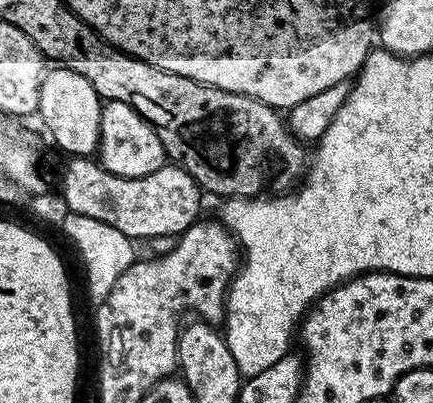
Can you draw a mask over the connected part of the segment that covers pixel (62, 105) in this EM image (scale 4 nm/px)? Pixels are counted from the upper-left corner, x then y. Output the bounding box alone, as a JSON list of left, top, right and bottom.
[37,65,103,156]

